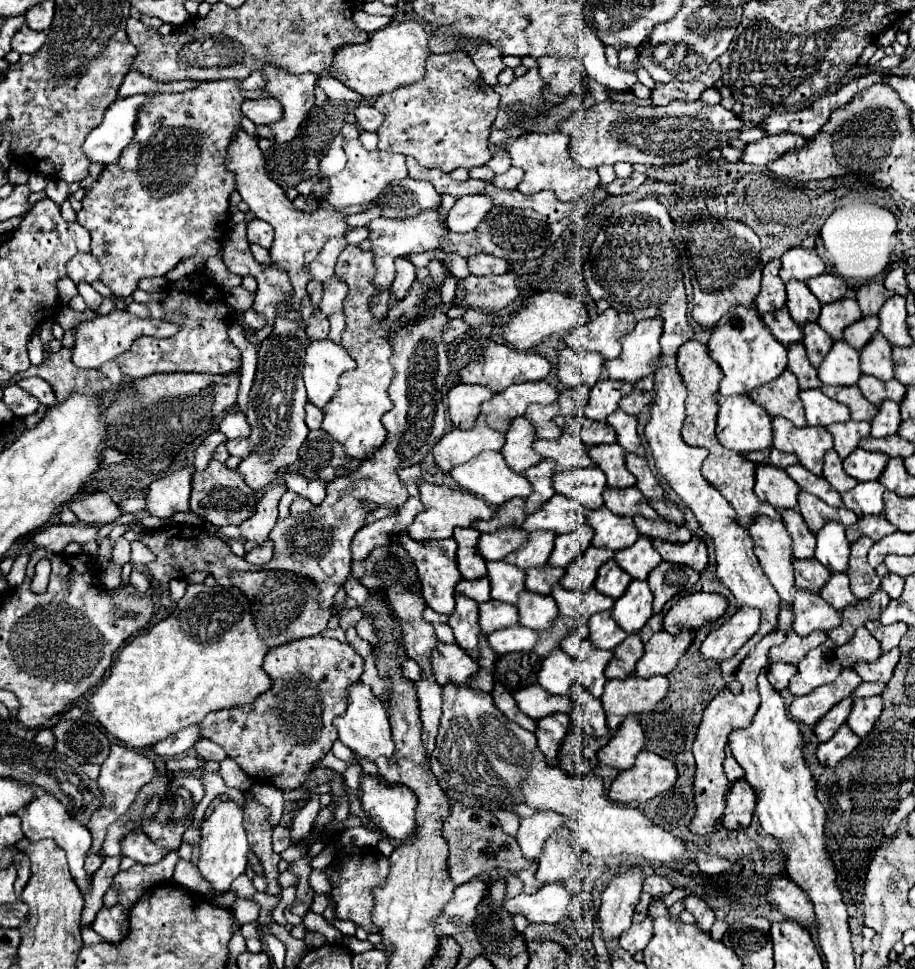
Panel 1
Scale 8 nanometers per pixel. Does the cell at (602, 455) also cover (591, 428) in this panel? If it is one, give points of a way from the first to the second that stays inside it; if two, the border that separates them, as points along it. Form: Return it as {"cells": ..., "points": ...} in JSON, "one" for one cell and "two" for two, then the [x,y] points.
{"cells":"two","points":[[588,449],[590,449],[592,446],[612,445],[617,443]]}

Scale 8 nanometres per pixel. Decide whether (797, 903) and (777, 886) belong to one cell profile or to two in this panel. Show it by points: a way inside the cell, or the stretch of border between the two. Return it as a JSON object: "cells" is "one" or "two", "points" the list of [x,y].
{"cells":"one","points":[[778,893]]}

